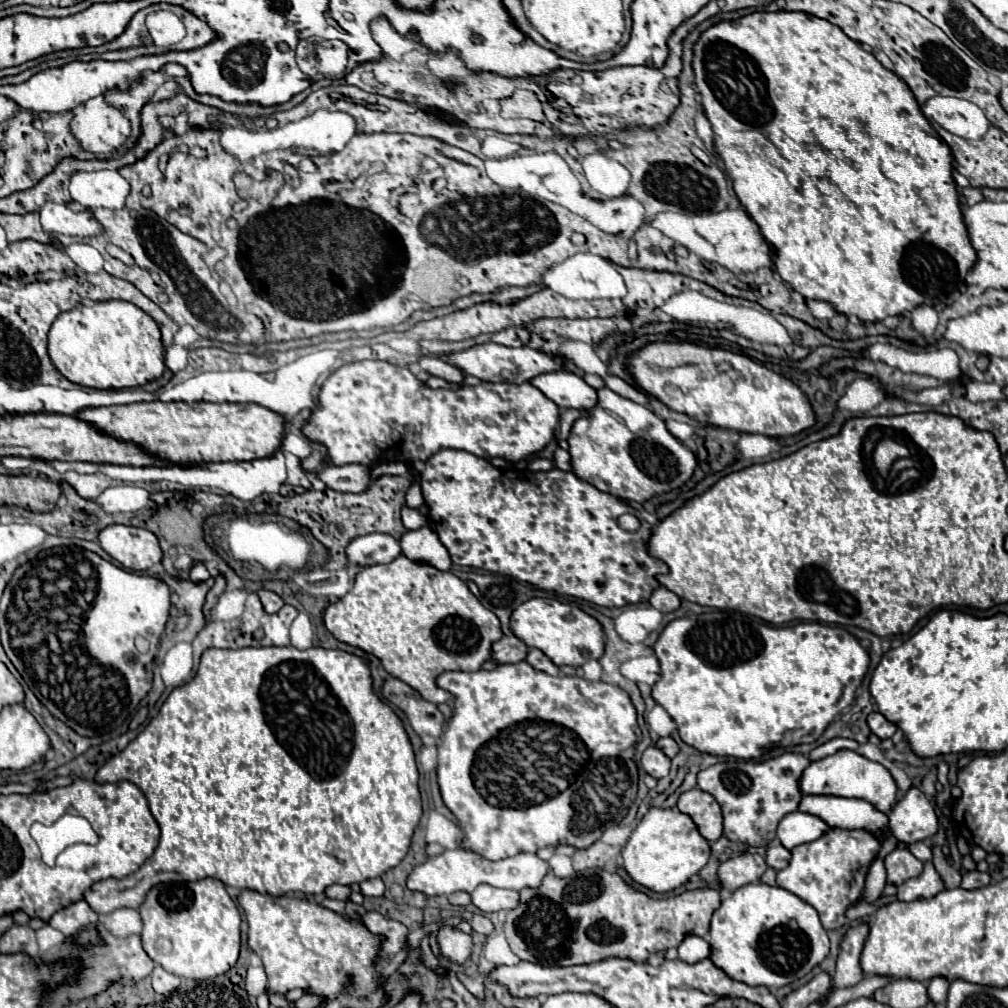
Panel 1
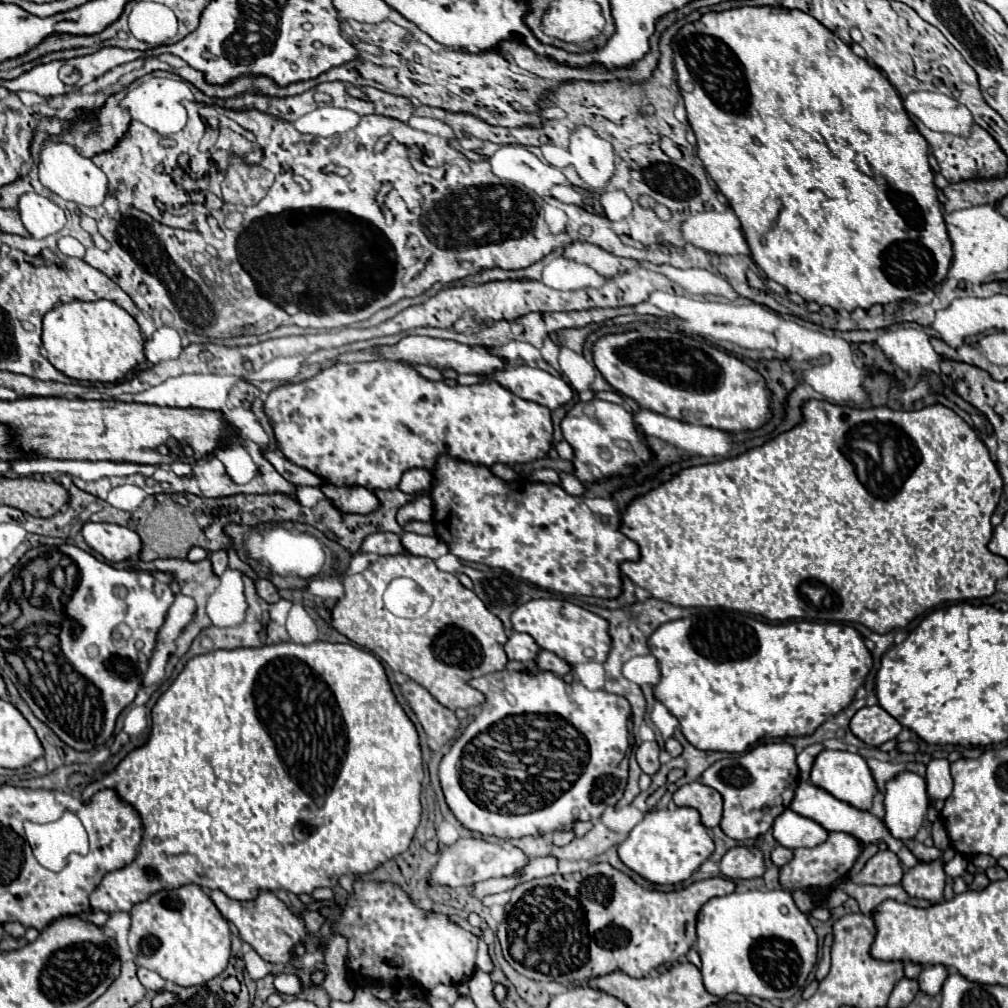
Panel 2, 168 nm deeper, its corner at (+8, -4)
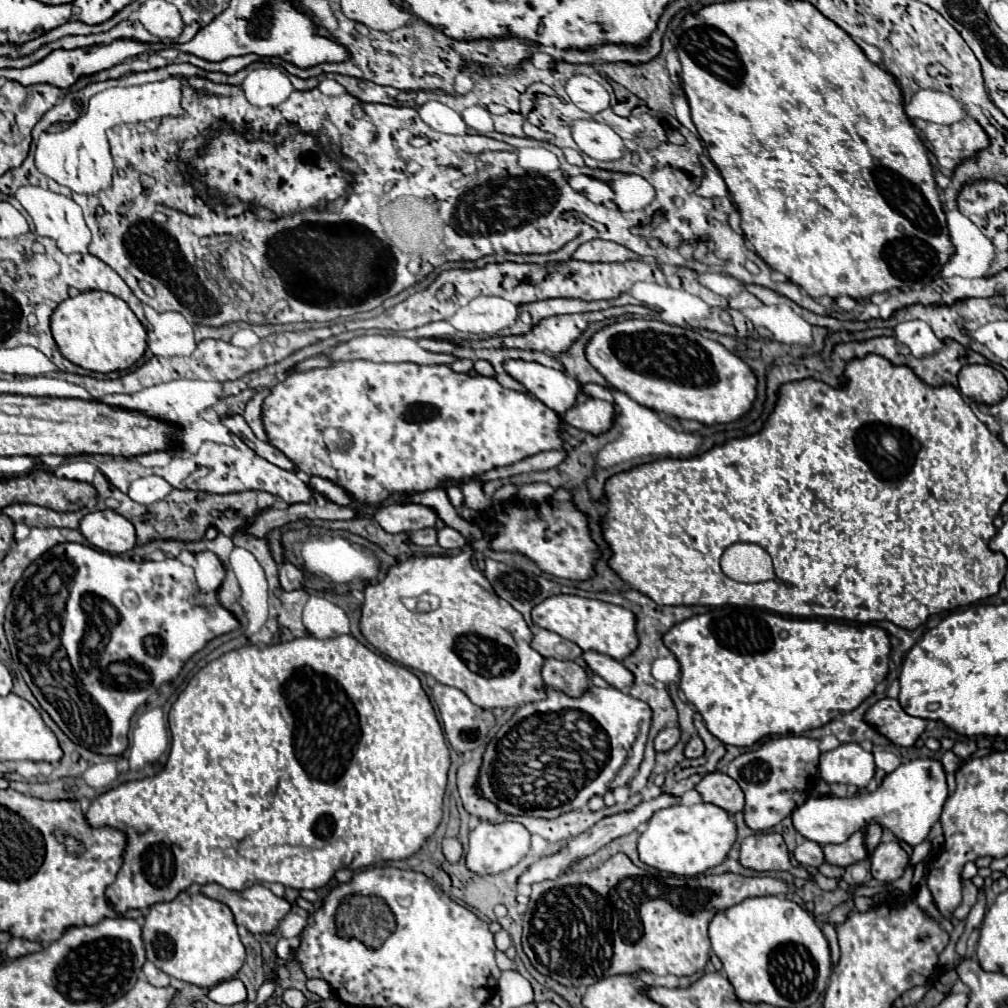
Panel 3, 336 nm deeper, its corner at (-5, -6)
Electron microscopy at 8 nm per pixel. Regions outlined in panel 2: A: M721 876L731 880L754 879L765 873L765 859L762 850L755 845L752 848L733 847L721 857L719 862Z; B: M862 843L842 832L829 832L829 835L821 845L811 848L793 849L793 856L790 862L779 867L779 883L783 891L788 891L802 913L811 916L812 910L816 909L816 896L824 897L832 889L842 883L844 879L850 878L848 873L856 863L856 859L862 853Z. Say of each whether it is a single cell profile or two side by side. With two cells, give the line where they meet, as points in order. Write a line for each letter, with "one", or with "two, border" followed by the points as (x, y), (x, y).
A: one
B: one

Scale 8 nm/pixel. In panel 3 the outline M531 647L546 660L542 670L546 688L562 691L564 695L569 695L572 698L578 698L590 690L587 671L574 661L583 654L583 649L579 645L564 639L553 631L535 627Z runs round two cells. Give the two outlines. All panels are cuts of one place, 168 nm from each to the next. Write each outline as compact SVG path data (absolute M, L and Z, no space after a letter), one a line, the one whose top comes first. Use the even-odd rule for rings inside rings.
M535 627L531 647L547 660L549 658L560 660L575 660L582 657L583 649L579 645L564 639L561 635L548 629Z
M547 659L542 676L546 688L562 691L572 698L578 698L590 690L587 671L574 660Z

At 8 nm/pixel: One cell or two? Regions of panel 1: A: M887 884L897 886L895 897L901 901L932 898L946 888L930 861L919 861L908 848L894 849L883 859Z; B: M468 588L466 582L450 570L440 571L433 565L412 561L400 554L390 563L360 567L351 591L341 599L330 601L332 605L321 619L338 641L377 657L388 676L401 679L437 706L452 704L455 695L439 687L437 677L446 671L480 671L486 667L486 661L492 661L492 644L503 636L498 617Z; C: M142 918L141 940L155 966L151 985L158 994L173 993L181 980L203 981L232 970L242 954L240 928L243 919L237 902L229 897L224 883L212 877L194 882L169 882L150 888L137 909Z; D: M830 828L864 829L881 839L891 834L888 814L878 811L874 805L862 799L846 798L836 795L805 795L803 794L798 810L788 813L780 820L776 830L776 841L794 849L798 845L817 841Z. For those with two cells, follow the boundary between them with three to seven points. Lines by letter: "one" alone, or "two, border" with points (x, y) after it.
A: two, border (923, 863), (921, 871), (916, 876), (912, 876), (897, 886)
B: one
C: two, border (155, 964), (159, 964), (165, 970), (182, 978)
D: two, border (798, 810), (819, 816), (831, 827)

